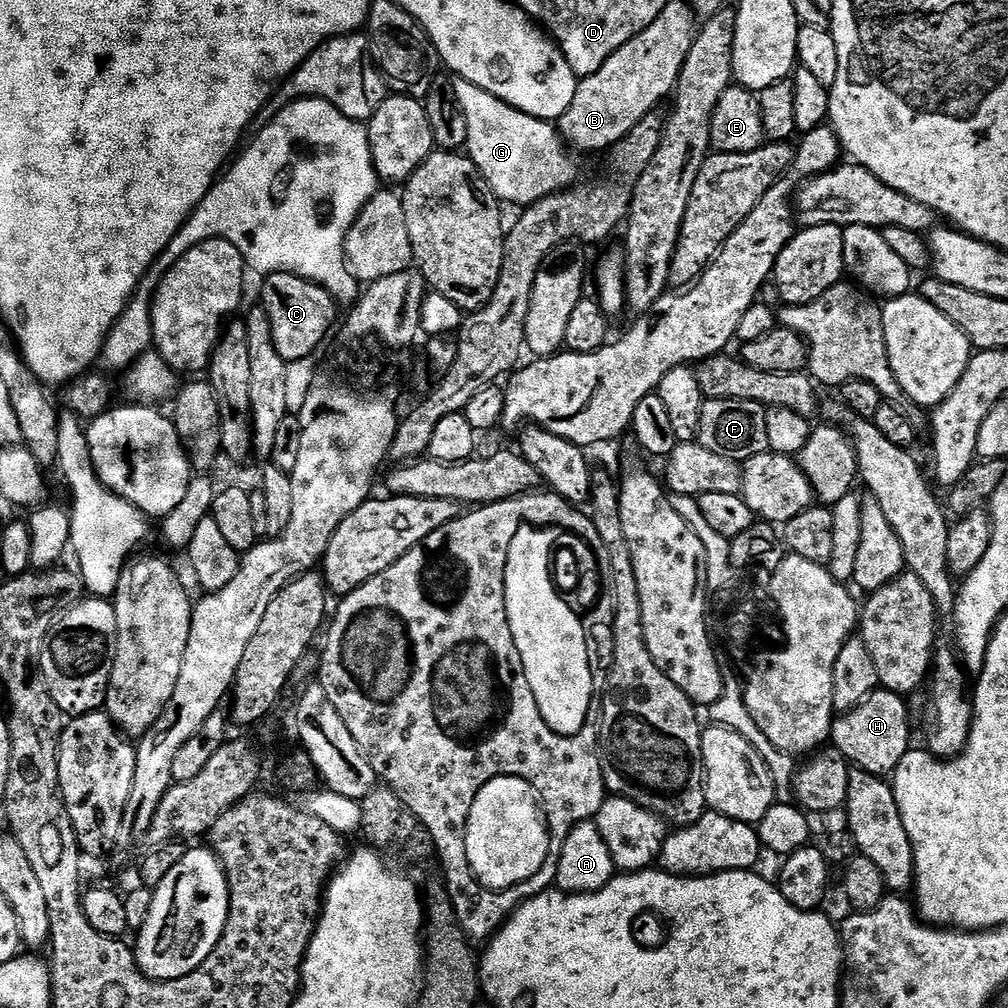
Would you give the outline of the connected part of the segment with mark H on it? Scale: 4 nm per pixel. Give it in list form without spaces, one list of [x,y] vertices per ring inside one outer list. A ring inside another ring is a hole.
[[[879,687],[861,704],[833,719],[830,744],[841,752],[852,768],[861,768],[875,776],[891,777],[898,762],[910,751],[912,728],[908,725],[908,700],[903,695]]]

